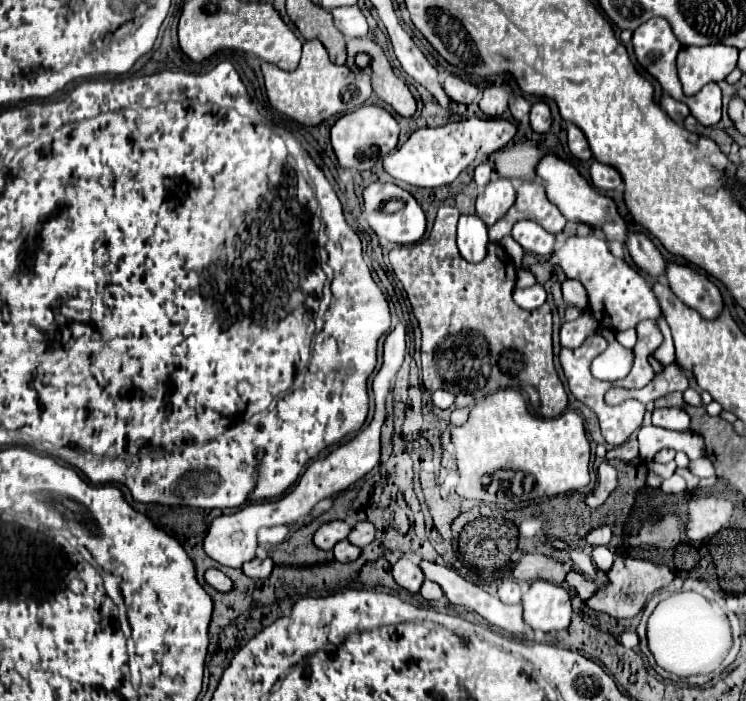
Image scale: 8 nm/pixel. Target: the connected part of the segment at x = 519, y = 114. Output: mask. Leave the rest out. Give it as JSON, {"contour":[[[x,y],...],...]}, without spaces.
{"contour":[[[517,96],[515,102],[509,106],[515,122],[521,122],[523,118],[527,118],[527,116],[529,116],[529,108],[531,108],[531,104],[529,104],[529,100],[525,100],[523,96]]]}

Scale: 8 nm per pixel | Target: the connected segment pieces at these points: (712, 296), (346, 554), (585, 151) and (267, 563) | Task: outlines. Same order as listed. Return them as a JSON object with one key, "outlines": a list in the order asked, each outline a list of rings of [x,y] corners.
{"outlines":[[[[669,264],[667,280],[677,294],[677,298],[689,308],[697,310],[705,320],[715,320],[723,312],[723,300],[719,288],[709,280],[709,276],[691,266]]],[[[345,540],[345,542],[335,544],[333,554],[335,554],[335,560],[337,560],[337,562],[347,564],[347,562],[353,562],[353,560],[357,560],[357,558],[361,556],[361,548],[357,548],[357,546],[353,546],[349,540]]],[[[569,124],[567,126],[567,136],[569,136],[569,150],[571,150],[571,154],[575,158],[579,158],[579,160],[589,160],[591,158],[591,150],[589,150],[585,134],[577,126]]],[[[255,558],[255,560],[243,564],[243,572],[245,572],[249,578],[255,578],[255,580],[267,578],[267,576],[271,574],[271,570],[273,570],[273,562],[271,562],[271,558],[267,558],[267,560],[259,560],[259,558]]]]}

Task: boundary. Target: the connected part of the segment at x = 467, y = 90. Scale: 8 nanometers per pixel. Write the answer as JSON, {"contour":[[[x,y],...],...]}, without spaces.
{"contour":[[[449,74],[449,76],[445,78],[443,90],[445,90],[445,94],[447,94],[453,102],[457,102],[457,104],[473,104],[473,102],[477,100],[477,96],[479,96],[479,90],[477,90],[473,84],[463,82],[463,80],[461,80],[459,76],[455,76],[455,74]]]}

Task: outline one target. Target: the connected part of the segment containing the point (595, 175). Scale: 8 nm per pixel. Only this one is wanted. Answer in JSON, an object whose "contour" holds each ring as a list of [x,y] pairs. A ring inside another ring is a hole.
{"contour":[[[593,160],[591,168],[589,168],[589,174],[591,174],[591,182],[597,190],[601,192],[609,192],[609,190],[617,190],[621,188],[621,176],[617,174],[617,170],[613,170],[611,166],[605,166],[597,160]]]}

